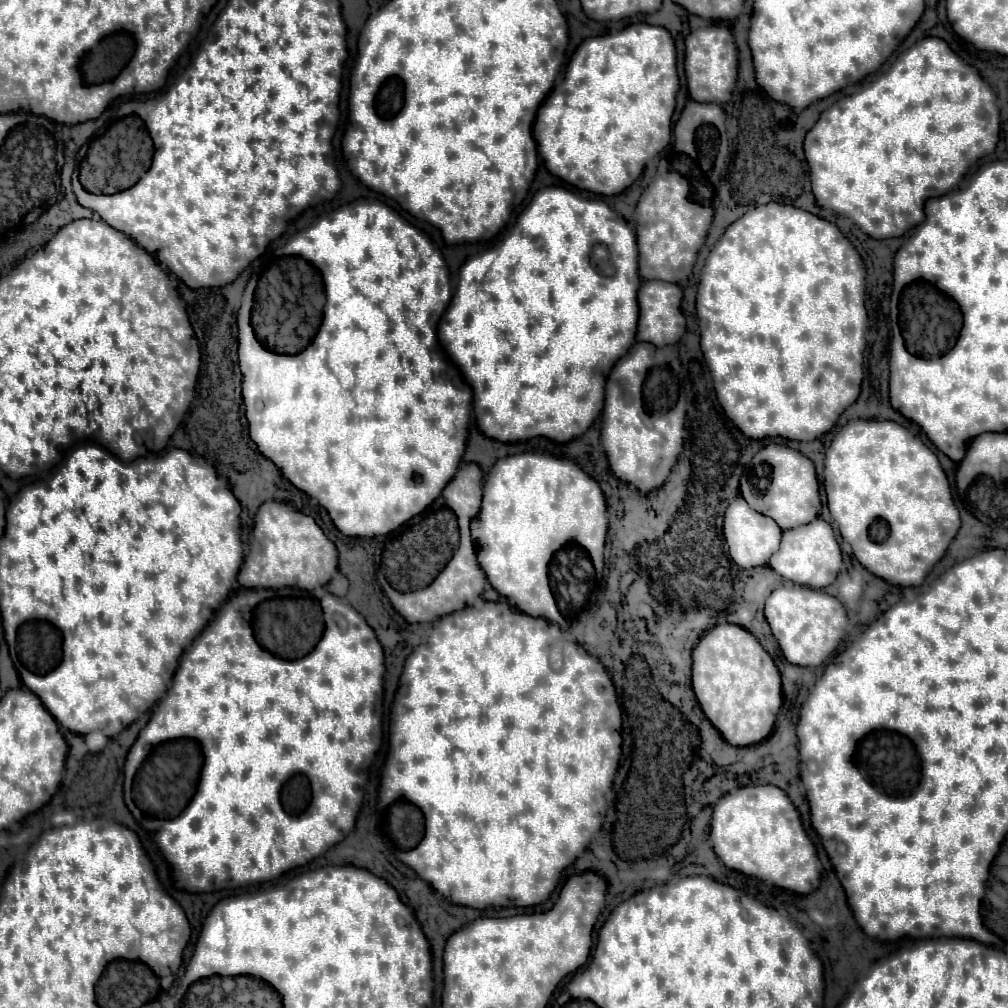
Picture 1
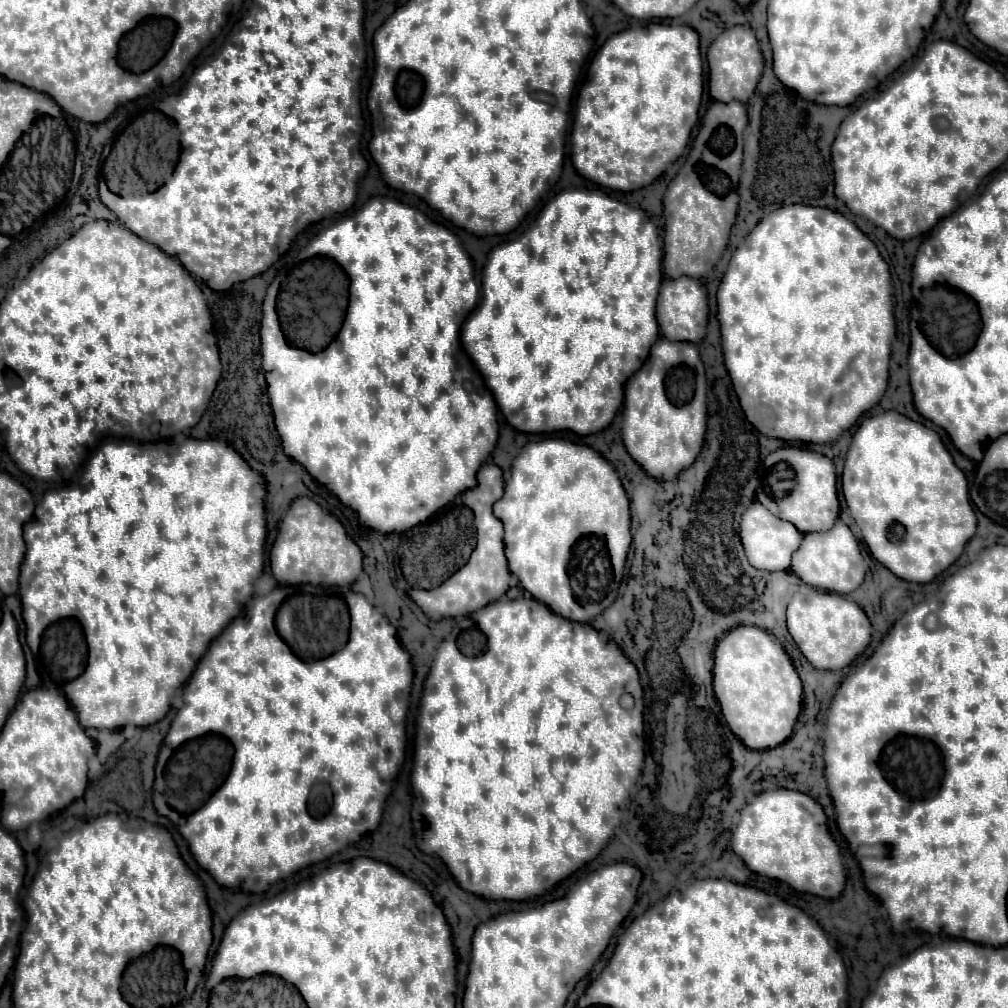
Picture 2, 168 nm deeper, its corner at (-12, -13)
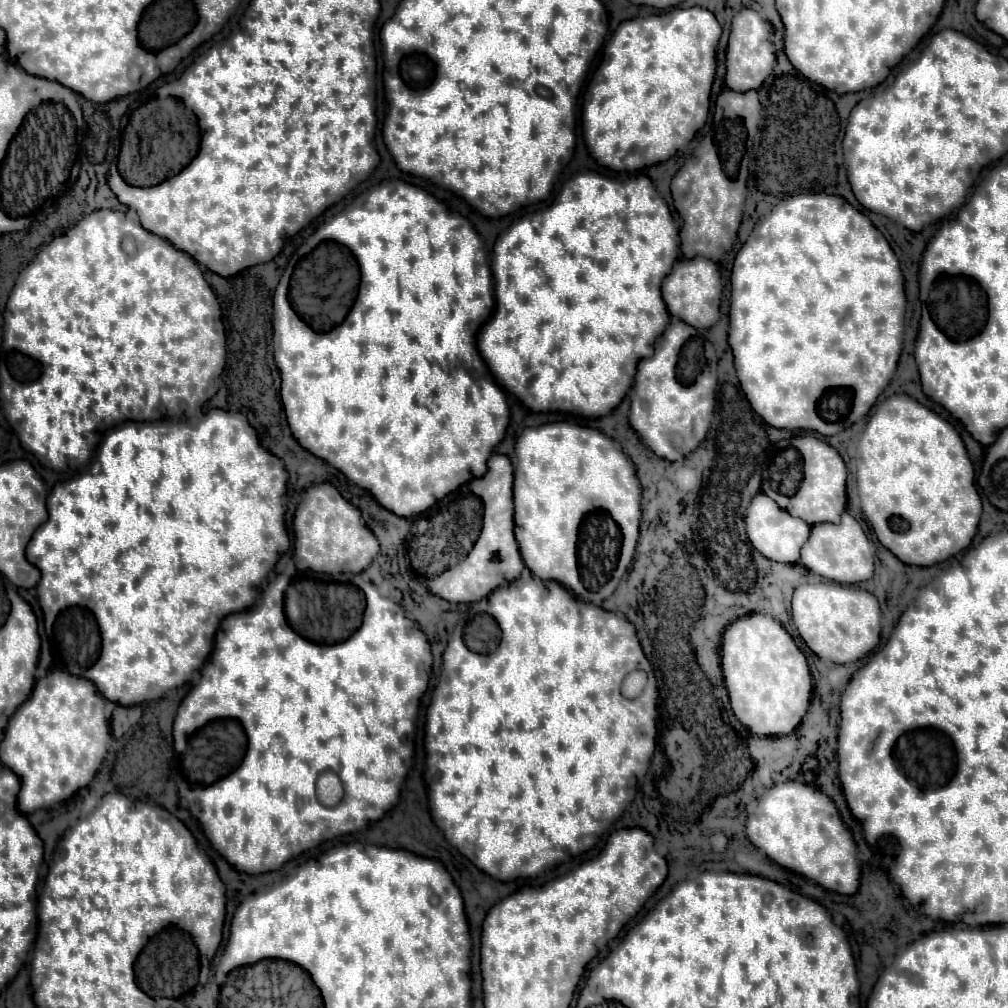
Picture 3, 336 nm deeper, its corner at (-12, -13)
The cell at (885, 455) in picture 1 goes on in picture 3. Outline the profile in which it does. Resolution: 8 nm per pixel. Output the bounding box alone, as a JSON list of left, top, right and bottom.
[856,395,982,567]

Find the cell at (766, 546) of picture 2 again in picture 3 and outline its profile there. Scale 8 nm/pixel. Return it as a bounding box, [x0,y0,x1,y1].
[746,493,810,563]

